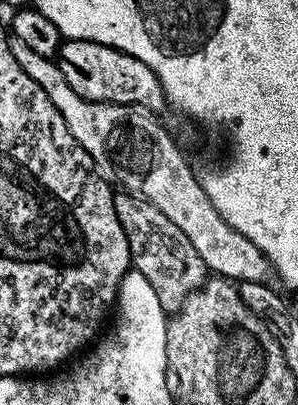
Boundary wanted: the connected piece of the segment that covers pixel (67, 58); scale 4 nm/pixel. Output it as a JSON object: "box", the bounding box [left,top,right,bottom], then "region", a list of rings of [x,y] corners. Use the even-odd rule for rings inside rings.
{"box":[56,40,168,111],"region":[[[63,40],[56,54],[58,70],[68,79],[68,87],[89,101],[107,101],[117,105],[145,105],[147,109],[162,111],[168,102],[160,87],[160,79],[140,59],[95,41]]]}

